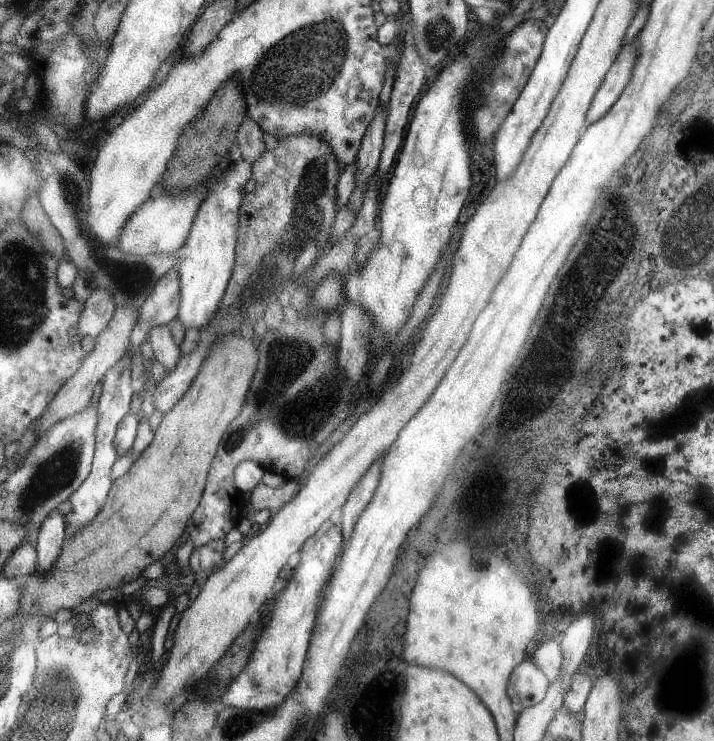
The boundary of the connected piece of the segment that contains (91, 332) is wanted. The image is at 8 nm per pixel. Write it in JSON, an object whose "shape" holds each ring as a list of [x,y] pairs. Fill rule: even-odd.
{"shape":[[[97,288],[86,298],[77,329],[82,336],[97,338],[115,313],[114,298],[104,288]]]}

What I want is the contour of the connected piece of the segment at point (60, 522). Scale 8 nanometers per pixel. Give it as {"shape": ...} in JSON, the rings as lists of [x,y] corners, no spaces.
{"shape":[[[57,510],[52,511],[36,532],[38,534],[35,544],[37,564],[42,564],[48,569],[58,560],[64,540],[66,540],[65,530],[65,517]]]}

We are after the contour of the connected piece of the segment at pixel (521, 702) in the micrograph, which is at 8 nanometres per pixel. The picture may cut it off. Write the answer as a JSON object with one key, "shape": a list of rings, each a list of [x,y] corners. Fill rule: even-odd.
{"shape":[[[531,660],[520,664],[512,672],[511,682],[508,684],[508,696],[513,702],[516,714],[542,702],[550,683],[546,674]]]}

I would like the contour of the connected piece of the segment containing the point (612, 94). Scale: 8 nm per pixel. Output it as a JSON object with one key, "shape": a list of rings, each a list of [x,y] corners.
{"shape":[[[635,37],[632,42],[624,44],[618,60],[611,66],[603,85],[599,87],[599,93],[595,95],[591,109],[587,113],[590,124],[596,122],[598,118],[602,118],[614,106],[614,102],[620,98],[622,90],[628,86],[628,82],[632,78],[632,70],[636,66],[636,58],[638,58],[638,46],[636,46]]]}

